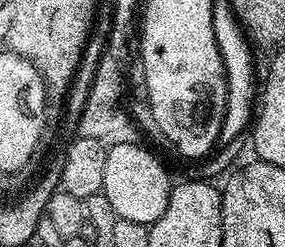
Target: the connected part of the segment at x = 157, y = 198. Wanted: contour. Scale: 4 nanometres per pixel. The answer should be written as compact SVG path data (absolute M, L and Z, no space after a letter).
M119 144L107 149L107 169L103 172L103 193L111 200L111 208L118 218L139 220L152 224L163 216L167 208L171 181L165 166L141 144Z

